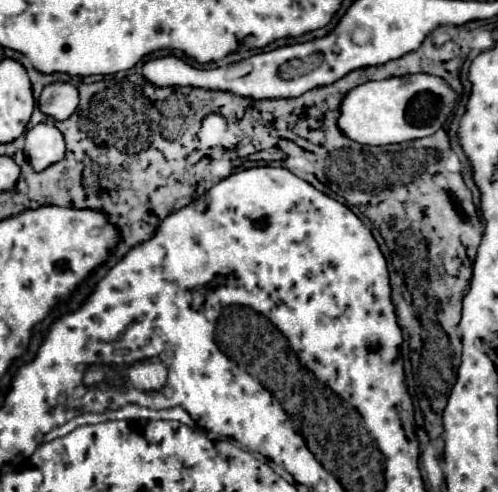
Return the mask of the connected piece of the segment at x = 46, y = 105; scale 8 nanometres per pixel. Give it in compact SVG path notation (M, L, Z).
M49 84L43 88L37 106L53 120L67 120L79 104L79 92L71 84Z

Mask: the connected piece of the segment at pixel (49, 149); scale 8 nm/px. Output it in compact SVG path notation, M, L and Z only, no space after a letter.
M41 122L25 136L25 156L35 172L65 158L65 140L53 122Z

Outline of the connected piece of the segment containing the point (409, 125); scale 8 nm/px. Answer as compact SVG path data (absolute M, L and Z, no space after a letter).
M425 72L377 82L365 82L353 88L343 98L339 128L343 130L345 136L349 136L359 144L369 146L399 144L435 134L453 114L455 104L457 104L457 92L443 78Z

